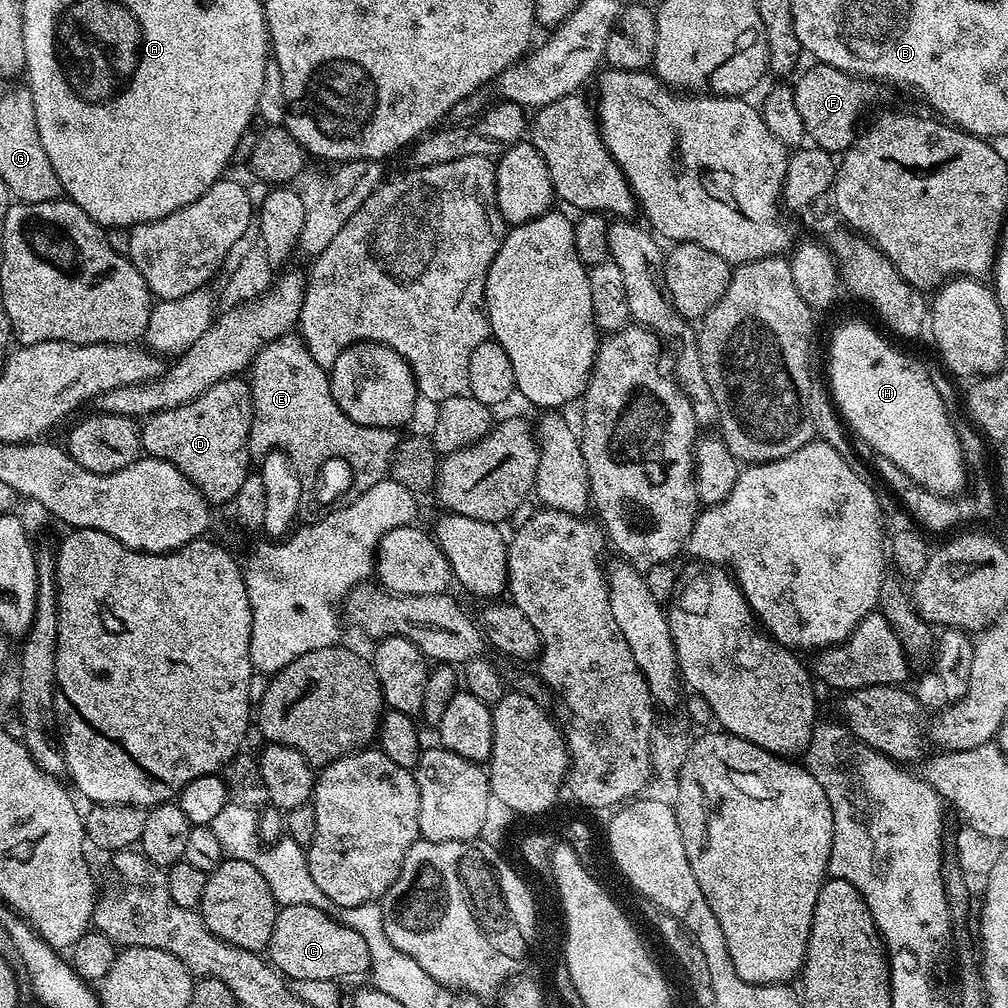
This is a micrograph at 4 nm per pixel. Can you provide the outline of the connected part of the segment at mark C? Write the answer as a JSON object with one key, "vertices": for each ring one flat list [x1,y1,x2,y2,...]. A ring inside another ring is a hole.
{"vertices":[[287,904,277,911,266,956,272,967,289,981,343,980,346,976,365,975,371,969,369,950,362,934,321,908,305,904]]}

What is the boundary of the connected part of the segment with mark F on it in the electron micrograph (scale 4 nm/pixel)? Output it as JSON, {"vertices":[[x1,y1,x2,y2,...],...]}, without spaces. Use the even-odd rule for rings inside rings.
{"vertices":[[816,62,811,66,813,68,806,69,804,73,801,71,792,84,798,114,806,126,808,140,815,147,842,154,855,142,861,127,860,119,864,111,879,98,881,85,874,80,865,80,863,76,852,76,829,64]]}

